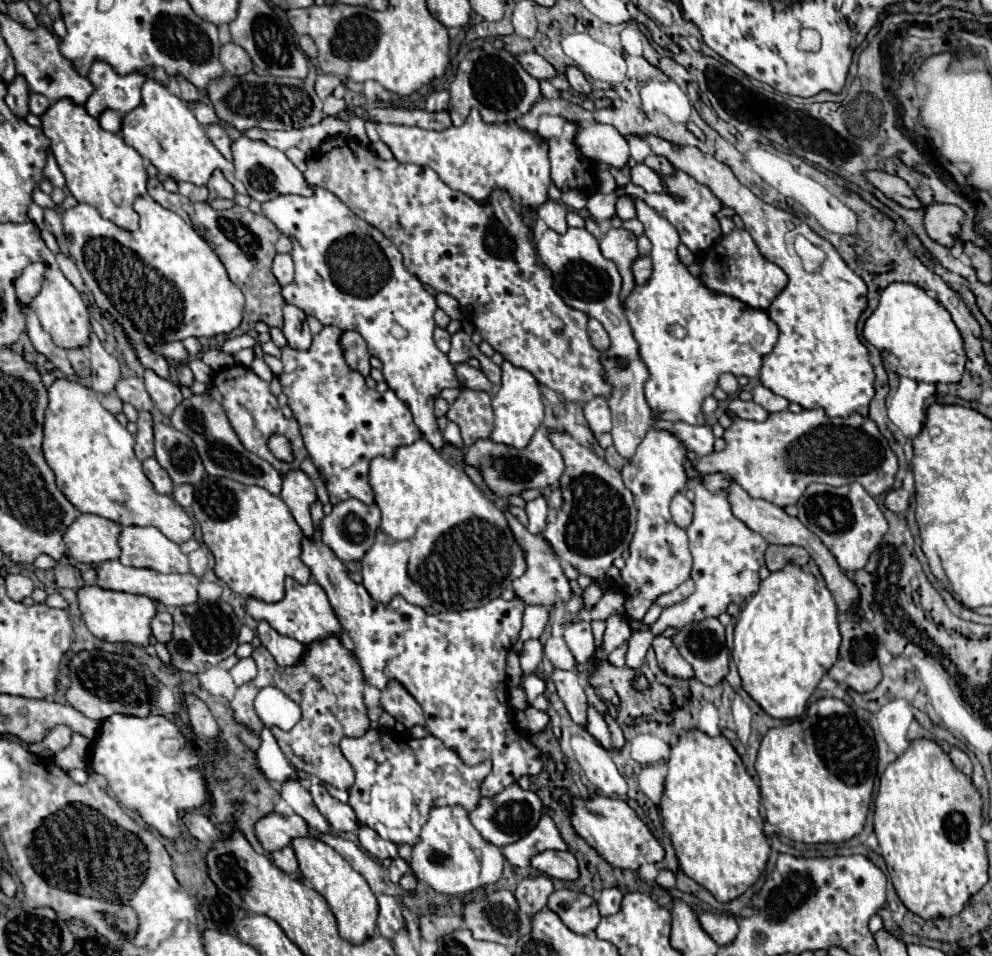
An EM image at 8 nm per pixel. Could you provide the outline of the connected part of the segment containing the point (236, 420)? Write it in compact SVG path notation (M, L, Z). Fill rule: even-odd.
M232 366L232 368L220 370L218 374L214 374L210 396L224 406L224 412L226 412L232 428L236 430L236 434L238 434L238 438L240 438L240 442L244 444L246 450L250 450L250 452L258 454L260 458L268 460L280 474L286 474L290 470L300 470L302 460L308 458L308 456L306 456L306 446L302 444L302 434L298 432L298 422L294 418L286 418L282 414L276 396L268 390L268 382L264 382L260 376L256 376L250 368ZM274 432L280 432L280 434L290 438L290 442L296 450L296 460L292 464L286 464L286 462L282 462L282 460L278 460L270 454L270 450L266 446L266 440Z

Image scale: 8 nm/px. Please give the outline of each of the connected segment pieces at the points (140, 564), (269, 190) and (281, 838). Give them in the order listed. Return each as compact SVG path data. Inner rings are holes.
M126 526L122 528L120 540L122 548L120 562L136 568L152 568L158 572L190 572L188 556L180 550L180 546L168 540L158 528L148 526Z
M242 136L240 140L232 142L232 154L234 154L234 176L246 186L248 194L258 202L272 200L276 194L298 194L298 196L314 194L314 186L308 184L304 174L288 160L288 156L268 146L266 142L252 142L246 136Z
M270 812L256 822L254 832L260 844L264 846L264 850L274 852L288 846L292 838L308 836L308 824L298 814L284 816L284 814Z

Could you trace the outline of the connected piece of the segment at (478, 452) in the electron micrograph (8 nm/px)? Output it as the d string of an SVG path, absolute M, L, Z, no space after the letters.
M540 426L524 450L516 450L494 440L478 440L470 448L466 448L466 462L480 468L486 486L500 496L520 494L524 488L556 486L564 472L564 460L554 444L550 444L548 436L550 430L546 426Z

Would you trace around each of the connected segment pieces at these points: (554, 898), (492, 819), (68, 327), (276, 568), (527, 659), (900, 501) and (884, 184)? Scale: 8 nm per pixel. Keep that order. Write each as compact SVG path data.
M570 888L554 890L550 894L548 908L552 912L558 912L560 920L578 934L590 934L600 922L596 900L584 892Z
M510 784L508 788L504 788L494 798L480 798L478 806L470 812L470 822L478 828L478 832L488 842L502 848L506 844L512 844L512 842L520 840L522 836L526 836L538 824L540 816L542 816L540 798L530 790L522 790L518 784Z
M50 268L44 274L44 286L40 294L32 300L32 306L42 322L42 328L52 336L54 344L60 348L82 348L90 344L90 310L82 300L80 292L66 280L58 268Z
M204 476L204 480L194 486L192 510L194 510L194 518L202 528L204 544L210 548L210 552L216 558L216 566L214 566L216 576L222 582L226 582L234 592L238 592L242 598L254 596L264 602L278 602L284 596L286 576L294 578L300 584L306 584L310 580L310 568L306 568L306 564L300 560L302 530L280 496L274 496L258 486L238 484L236 480L230 478Z
M526 640L524 648L522 648L522 654L520 654L522 674L528 676L528 674L536 672L538 664L542 662L542 656L544 656L544 648L542 648L540 640Z
M898 488L898 490L890 490L886 494L886 508L896 512L896 514L902 514L906 508L908 508L908 500L910 500L910 492L906 492L904 488Z
M872 170L872 172L864 172L866 178L876 186L880 188L890 200L902 204L904 208L914 208L914 210L920 210L924 208L922 202L916 198L914 190L910 188L910 184L898 176L892 176L892 174L886 174L882 170Z

